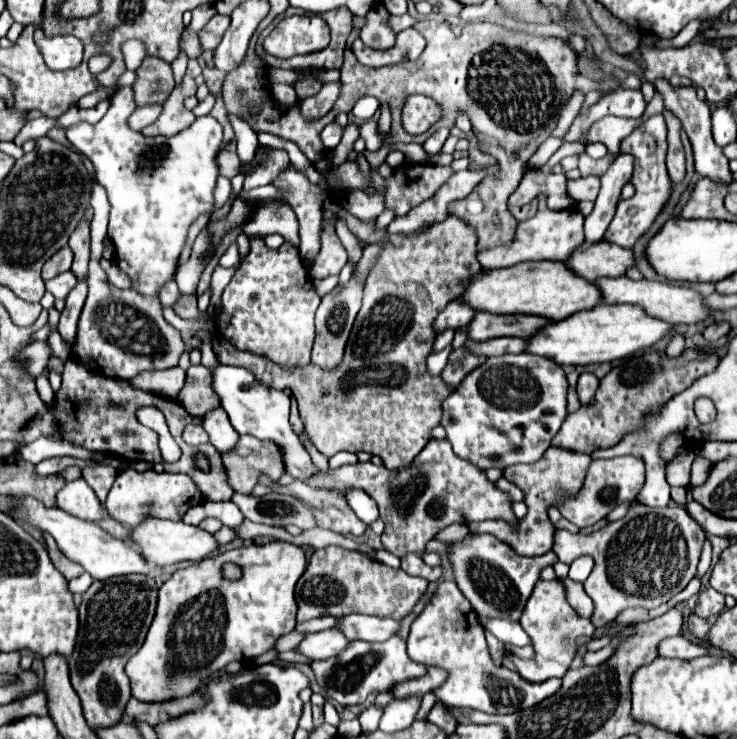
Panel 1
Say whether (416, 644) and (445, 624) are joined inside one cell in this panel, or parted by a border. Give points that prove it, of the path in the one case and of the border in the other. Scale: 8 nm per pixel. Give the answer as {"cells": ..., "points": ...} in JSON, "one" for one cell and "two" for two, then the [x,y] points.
{"cells":"one","points":[[412,638]]}

